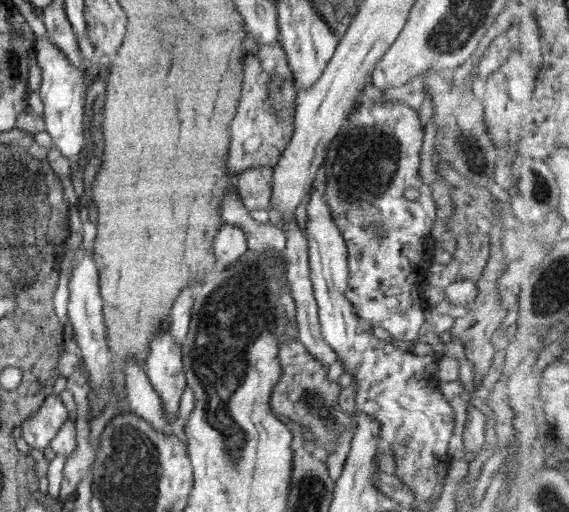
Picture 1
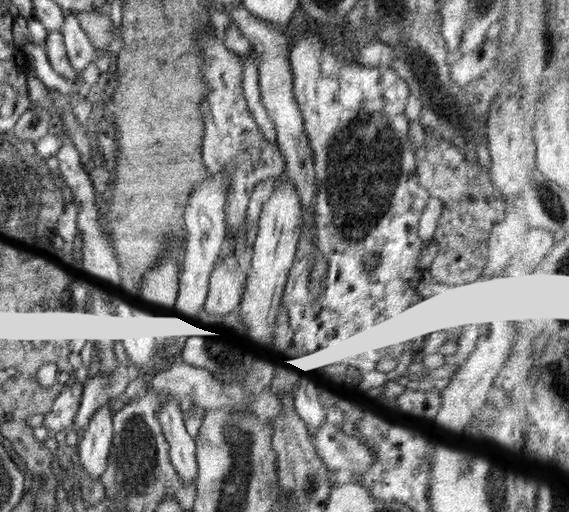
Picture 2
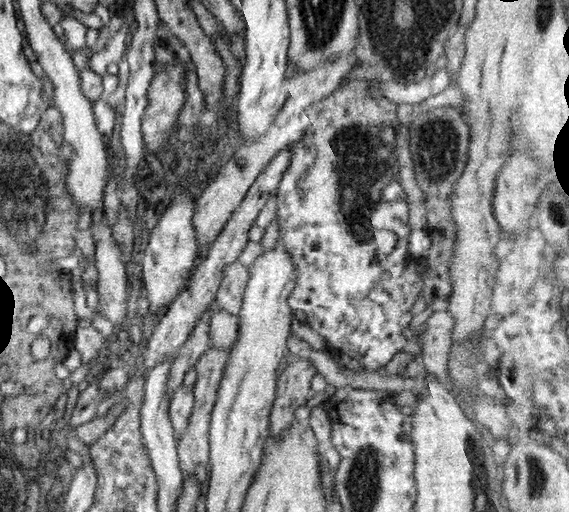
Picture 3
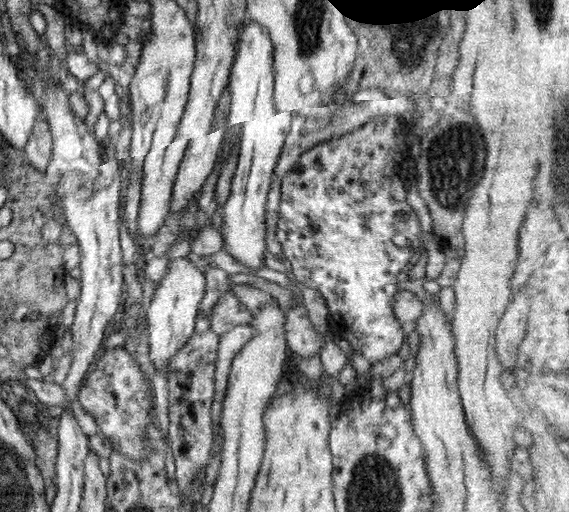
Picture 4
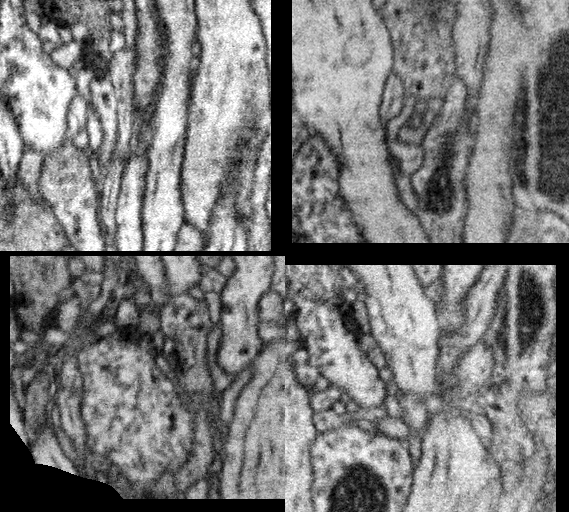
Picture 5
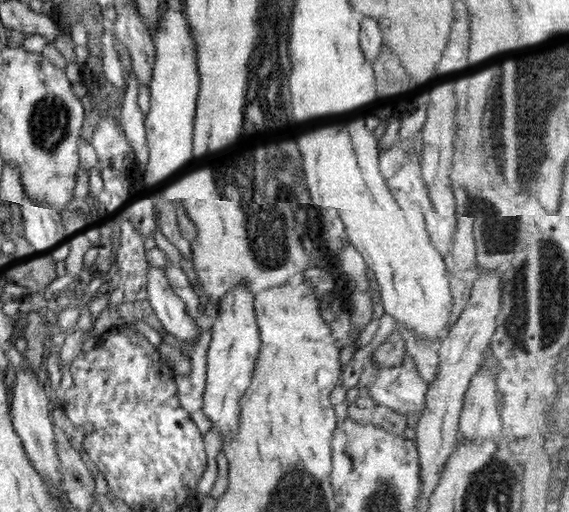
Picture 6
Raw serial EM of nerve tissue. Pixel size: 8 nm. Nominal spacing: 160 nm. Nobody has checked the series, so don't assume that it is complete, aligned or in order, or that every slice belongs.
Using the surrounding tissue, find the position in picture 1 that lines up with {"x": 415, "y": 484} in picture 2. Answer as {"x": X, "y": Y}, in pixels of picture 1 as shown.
{"x": 409, "y": 498}

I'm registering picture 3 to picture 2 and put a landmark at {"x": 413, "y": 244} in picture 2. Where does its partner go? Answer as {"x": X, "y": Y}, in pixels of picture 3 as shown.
{"x": 416, "y": 231}

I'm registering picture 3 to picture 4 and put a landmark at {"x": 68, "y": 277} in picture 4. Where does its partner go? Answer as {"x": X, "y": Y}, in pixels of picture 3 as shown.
{"x": 76, "y": 280}

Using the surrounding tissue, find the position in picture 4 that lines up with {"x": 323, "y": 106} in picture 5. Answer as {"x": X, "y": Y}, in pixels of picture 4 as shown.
{"x": 315, "y": 121}

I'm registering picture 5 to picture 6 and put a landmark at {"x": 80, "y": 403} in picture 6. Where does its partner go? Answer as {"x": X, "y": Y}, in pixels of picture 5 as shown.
{"x": 84, "y": 402}

